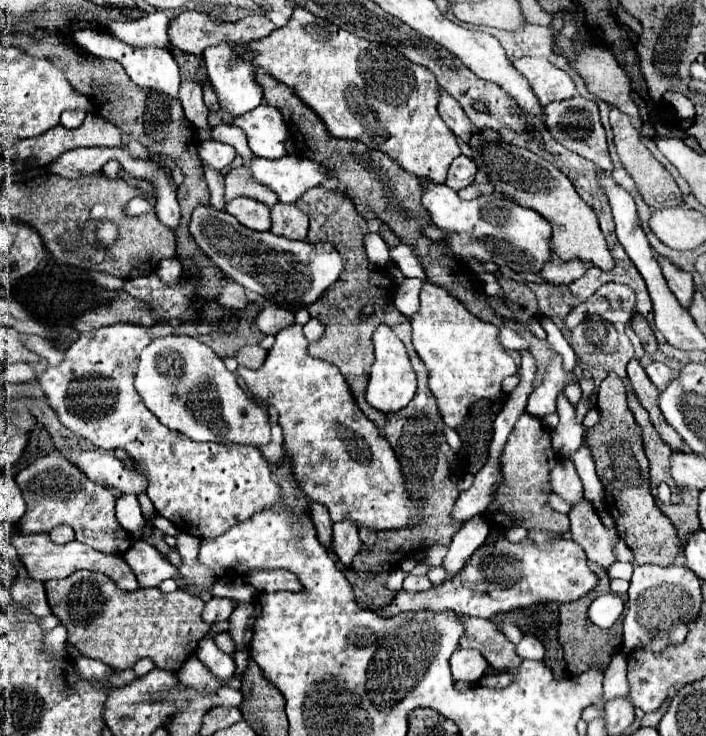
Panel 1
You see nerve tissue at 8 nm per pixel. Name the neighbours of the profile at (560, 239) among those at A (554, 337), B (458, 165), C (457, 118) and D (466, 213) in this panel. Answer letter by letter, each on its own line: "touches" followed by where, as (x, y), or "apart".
A: apart
B: touches (472, 158)
C: touches (471, 138)
D: touches (536, 212)

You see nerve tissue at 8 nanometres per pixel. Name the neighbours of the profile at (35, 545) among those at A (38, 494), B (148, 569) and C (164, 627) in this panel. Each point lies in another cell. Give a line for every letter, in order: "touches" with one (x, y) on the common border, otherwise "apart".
A: touches (96, 549)
B: touches (132, 571)
C: touches (96, 572)

